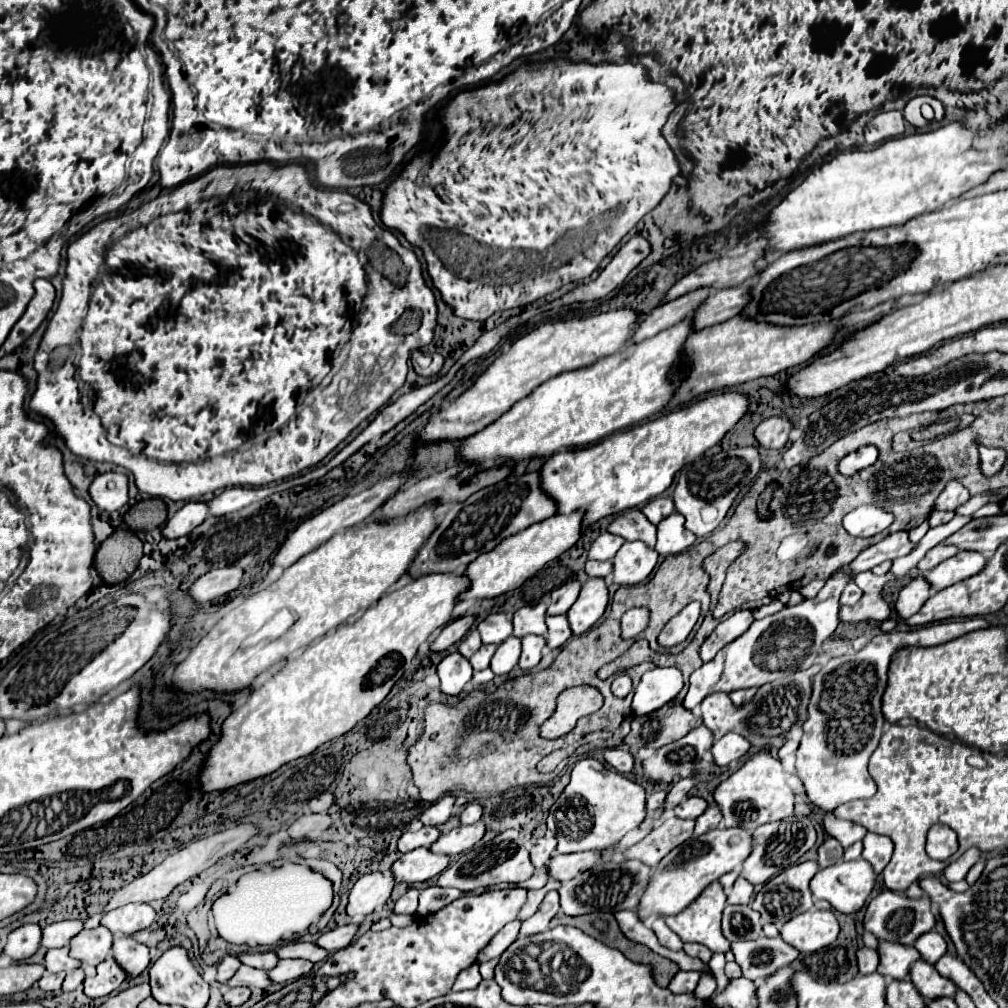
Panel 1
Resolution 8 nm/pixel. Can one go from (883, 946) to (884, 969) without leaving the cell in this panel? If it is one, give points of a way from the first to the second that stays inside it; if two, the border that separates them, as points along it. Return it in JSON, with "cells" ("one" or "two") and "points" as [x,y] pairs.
{"cells":"one","points":[[889,958]]}

